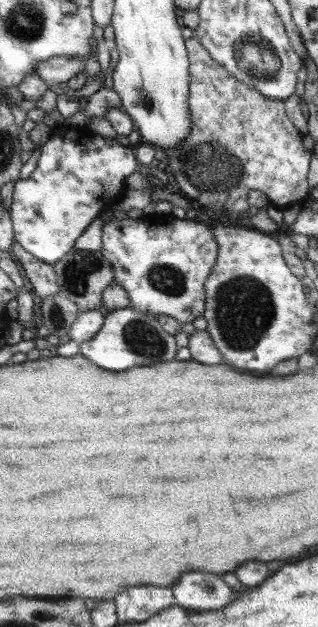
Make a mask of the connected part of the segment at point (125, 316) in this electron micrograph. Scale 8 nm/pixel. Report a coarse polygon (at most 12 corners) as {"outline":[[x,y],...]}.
{"outline":[[129,307],[105,313],[79,353],[107,371],[171,361],[157,319]]}

